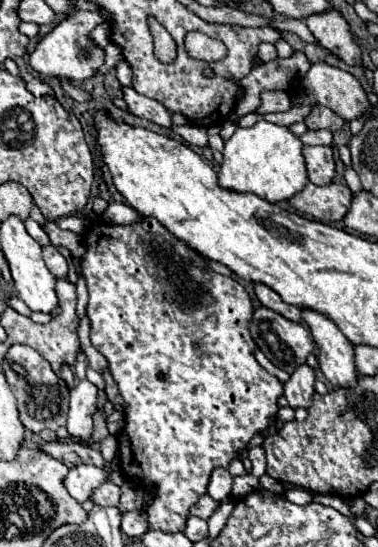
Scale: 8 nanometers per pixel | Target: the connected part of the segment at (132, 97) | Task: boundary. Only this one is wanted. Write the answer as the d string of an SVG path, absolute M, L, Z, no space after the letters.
M120 86L122 90L122 98L128 104L128 110L144 120L150 120L154 124L166 124L168 128L172 126L172 116L168 114L168 110L164 110L164 106L160 106L160 102L146 98L142 94L138 94L134 88L130 86Z

